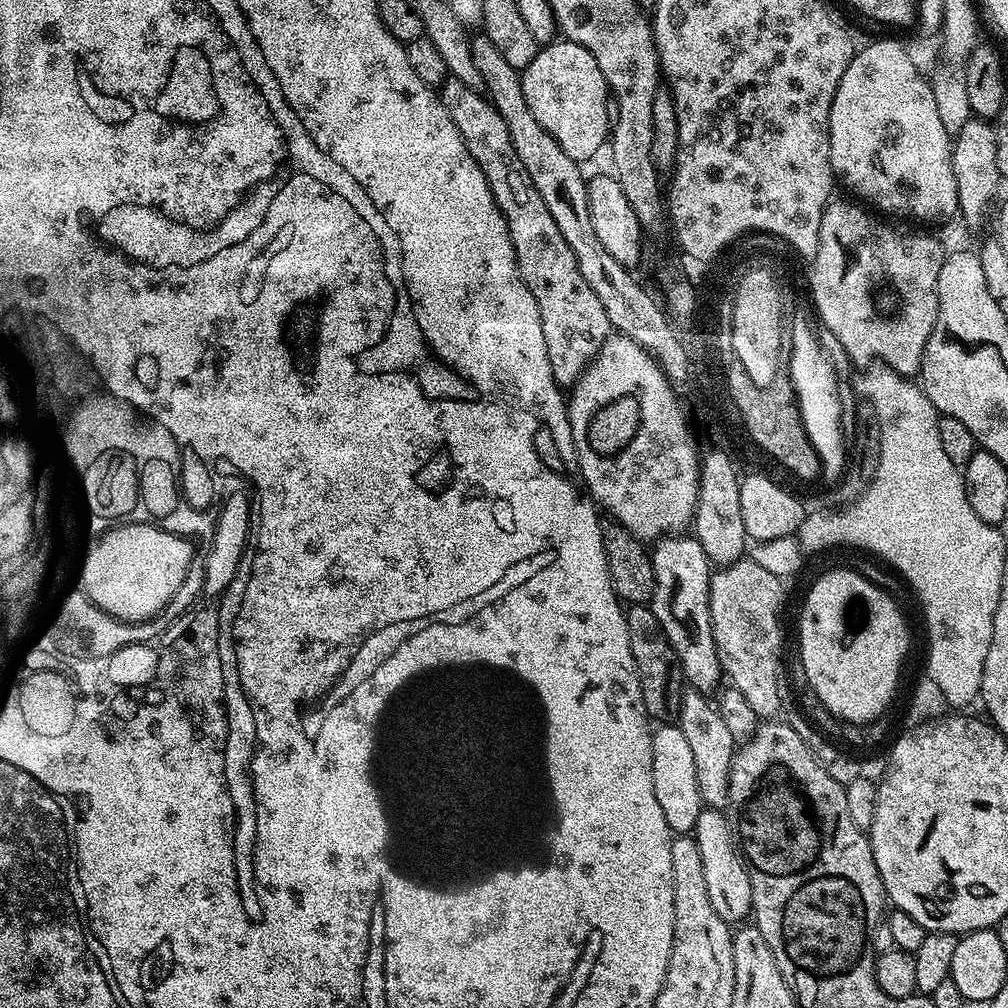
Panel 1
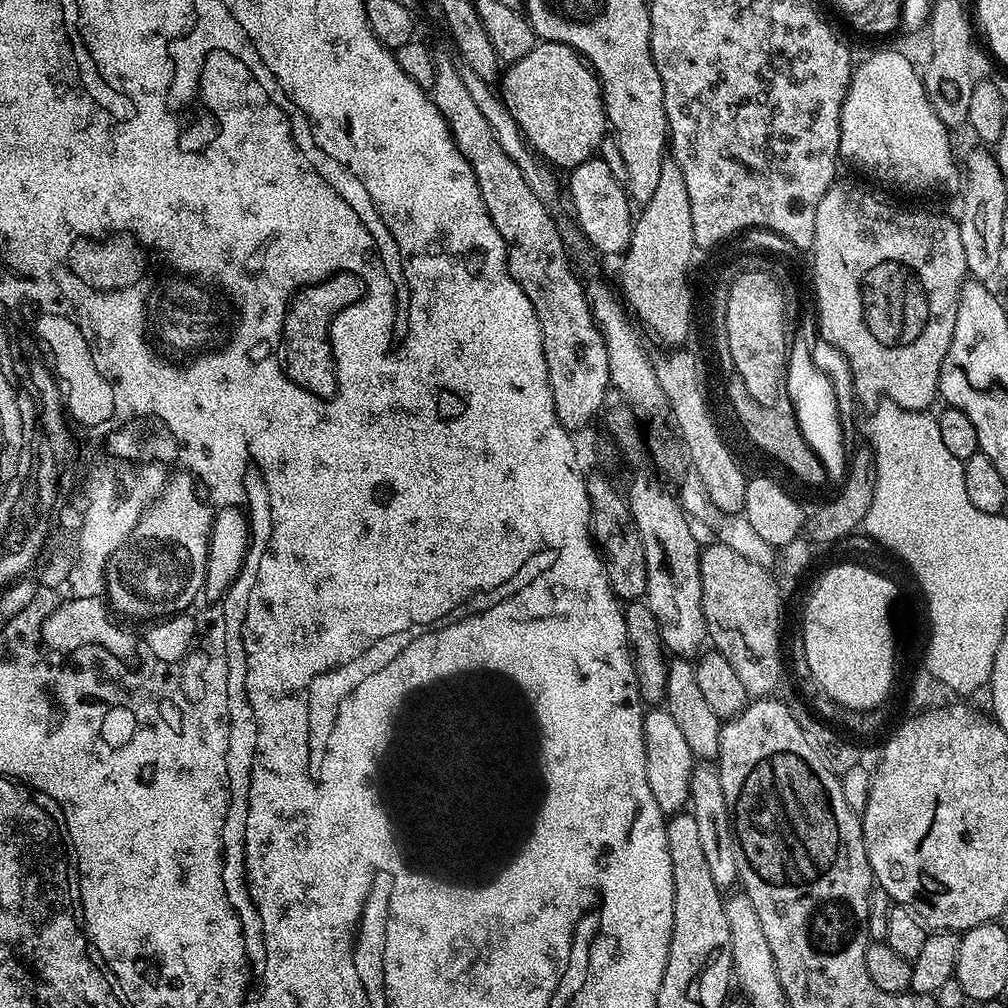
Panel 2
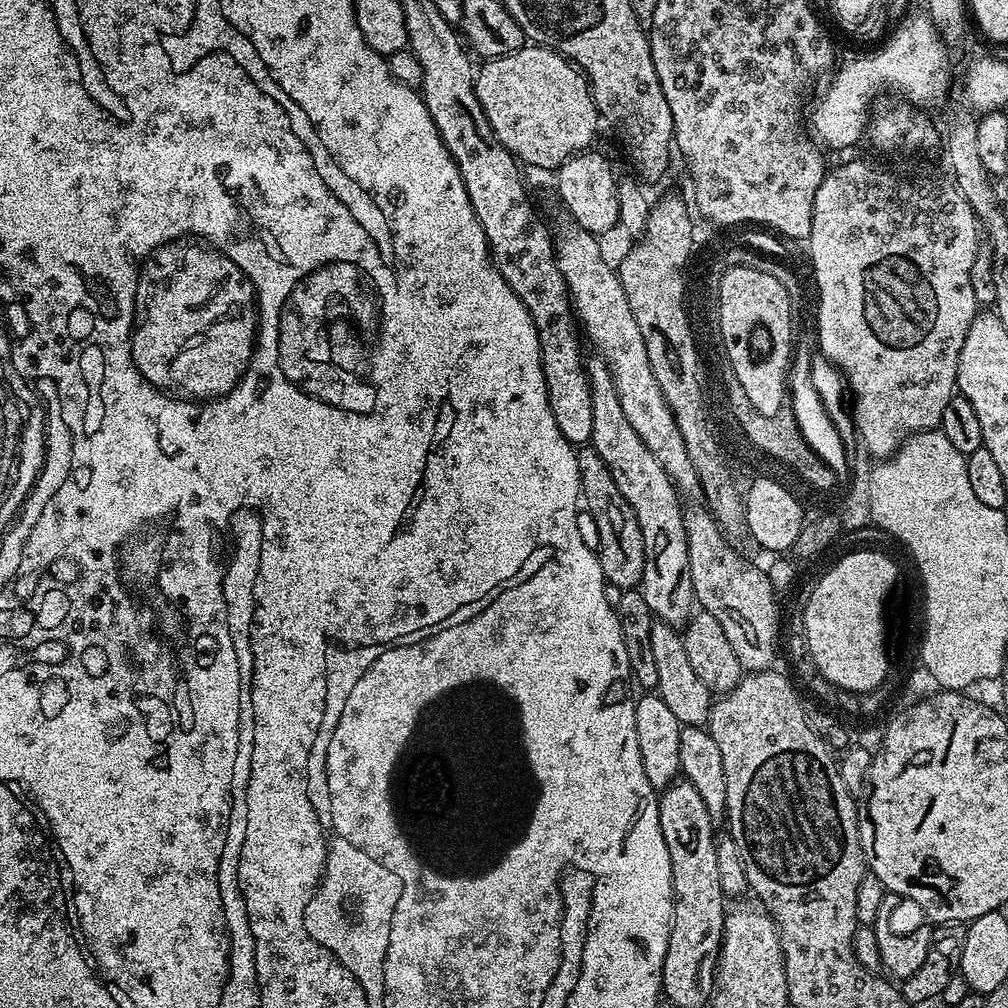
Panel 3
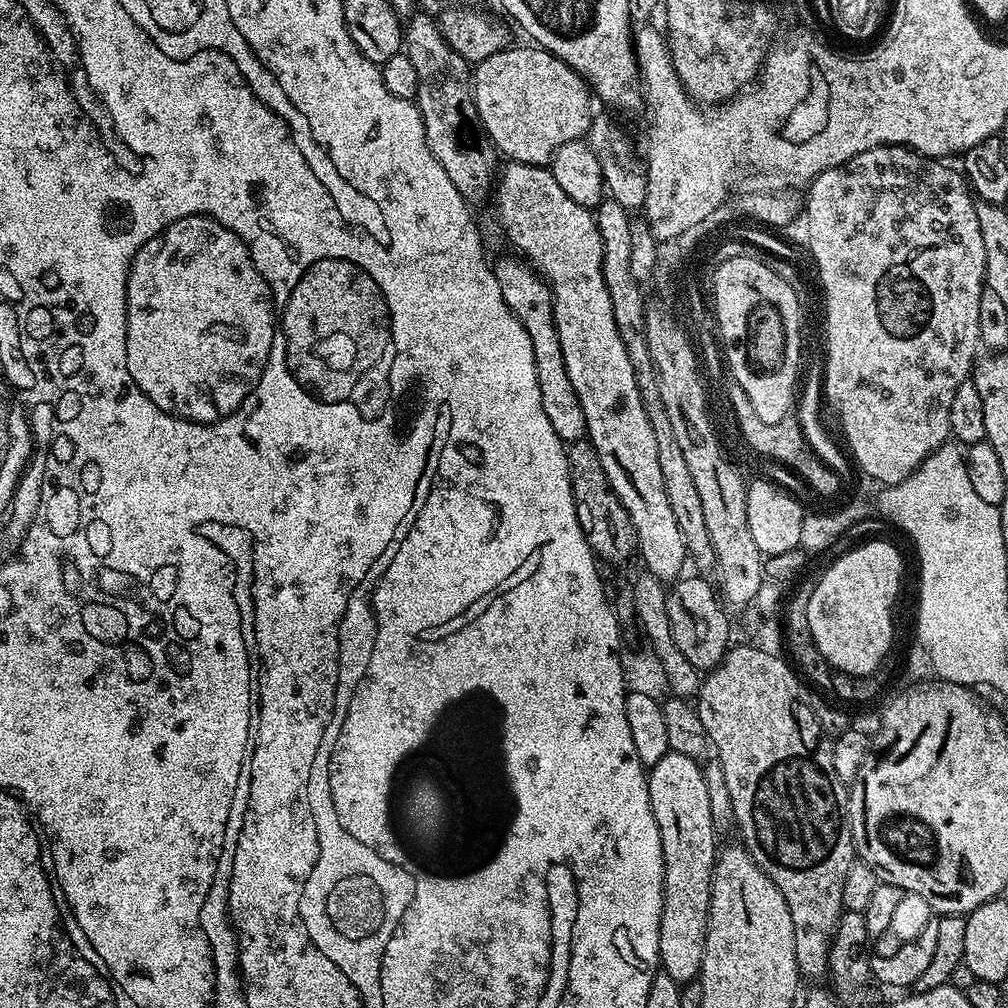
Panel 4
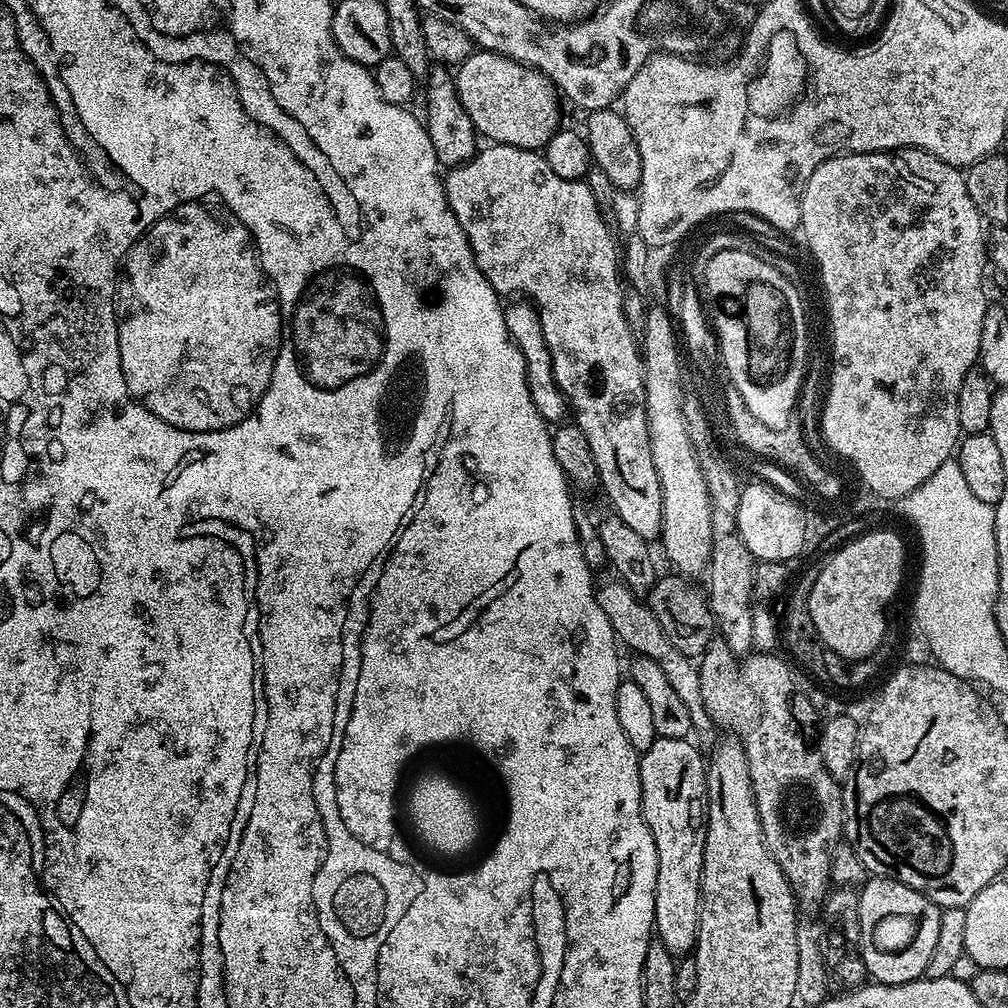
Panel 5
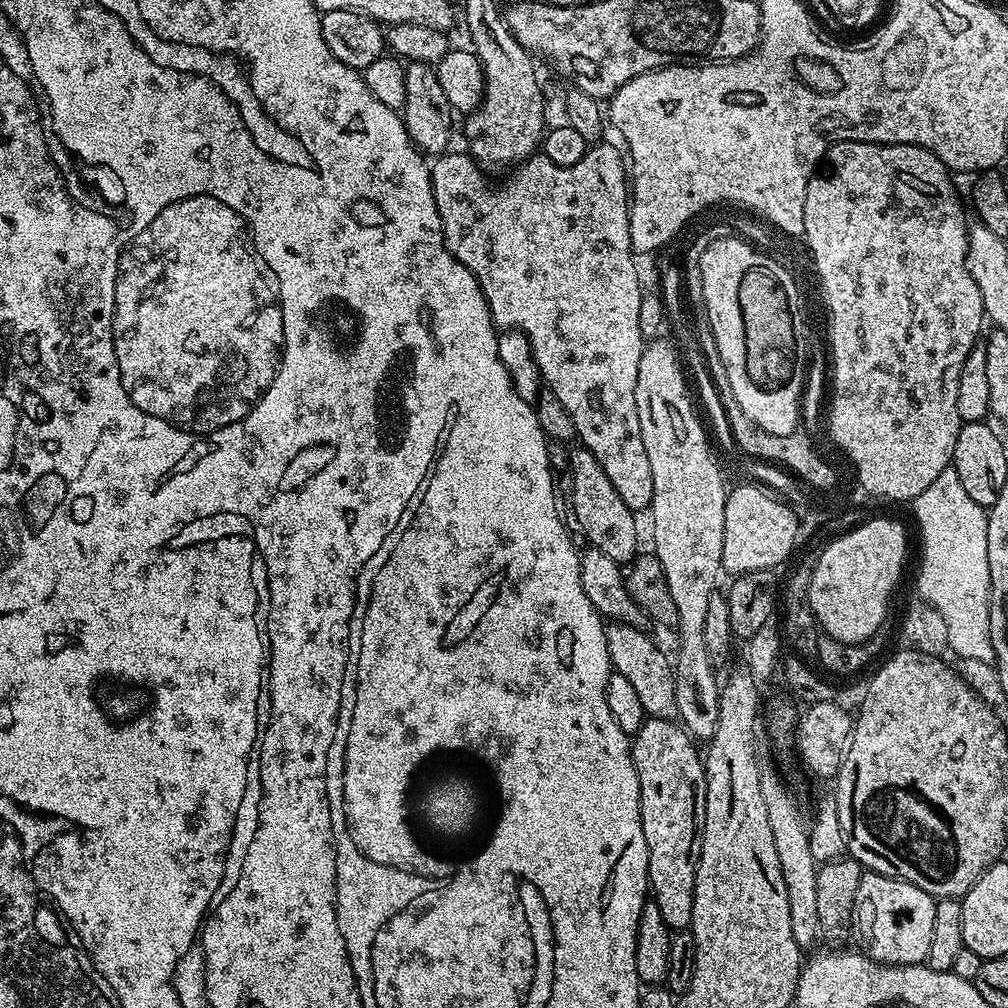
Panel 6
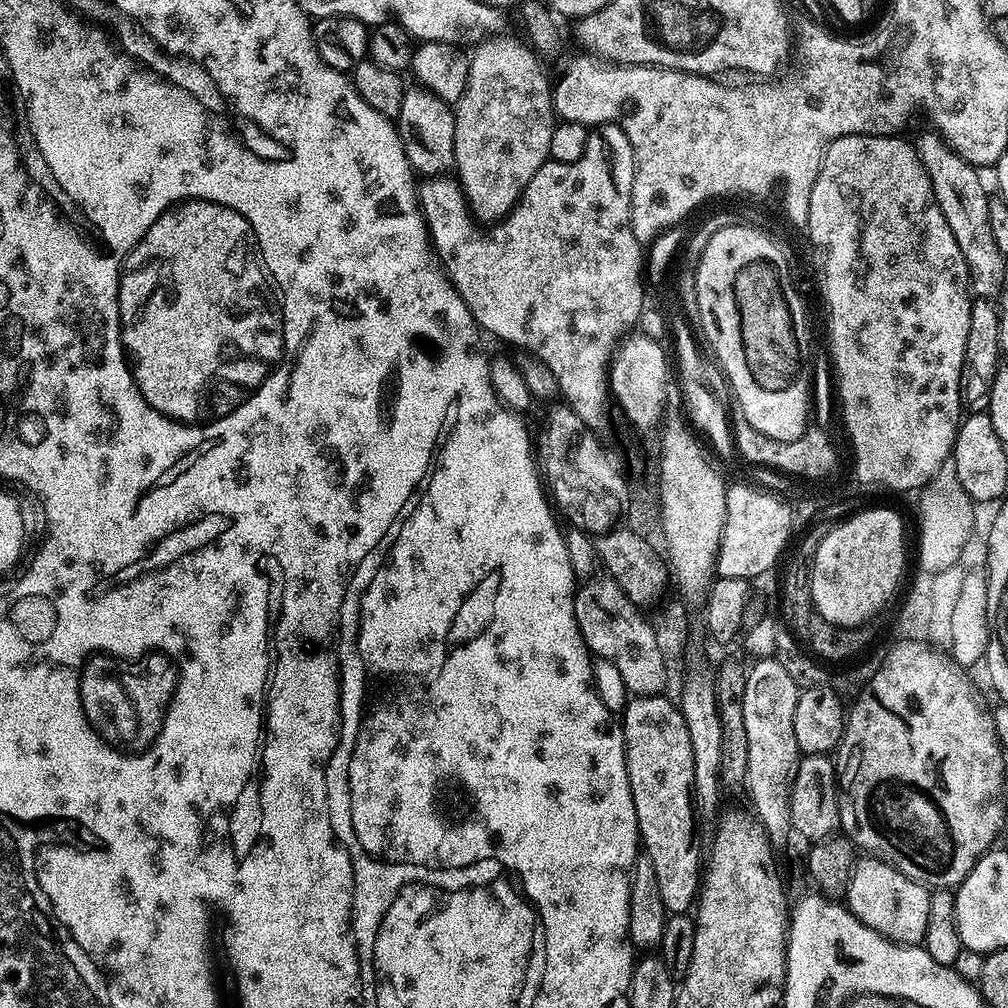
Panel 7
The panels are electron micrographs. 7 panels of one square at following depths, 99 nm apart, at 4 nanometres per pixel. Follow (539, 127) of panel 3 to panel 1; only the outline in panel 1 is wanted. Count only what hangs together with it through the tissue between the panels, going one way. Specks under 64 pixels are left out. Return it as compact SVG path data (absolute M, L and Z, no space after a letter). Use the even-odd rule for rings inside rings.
M557 38L537 51L534 62L522 70L520 78L522 94L526 94L526 106L530 106L538 126L578 162L585 162L600 147L605 147L610 136L606 106L610 101L608 83L594 62L594 54L578 42Z

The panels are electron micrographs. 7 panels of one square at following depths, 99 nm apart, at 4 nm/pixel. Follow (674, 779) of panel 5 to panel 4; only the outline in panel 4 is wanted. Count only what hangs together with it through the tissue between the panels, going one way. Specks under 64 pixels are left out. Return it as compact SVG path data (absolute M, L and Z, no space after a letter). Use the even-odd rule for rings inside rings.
M671 750L662 758L662 762L651 765L650 771L647 773L648 777L648 793L650 794L650 806L654 810L654 822L658 822L658 834L662 838L662 854L664 855L664 905L662 906L662 918L660 919L660 968L666 973L670 978L674 978L676 983L683 986L688 983L689 980L694 980L699 977L700 967L702 966L702 954L704 953L704 947L706 946L706 930L708 929L708 915L710 914L710 894L712 893L712 875L716 869L716 857L718 855L718 843L716 844L716 839L718 839L718 833L714 822L712 821L712 815L710 814L710 794L706 790L706 778L704 777L704 770L701 761L690 758L686 754L678 754Z

